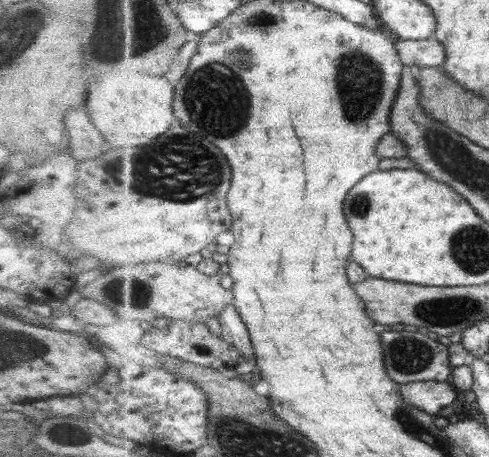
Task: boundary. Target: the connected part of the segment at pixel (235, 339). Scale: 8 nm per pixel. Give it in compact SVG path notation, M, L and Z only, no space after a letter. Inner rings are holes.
M234 304L227 306L217 319L221 326L223 340L233 345L239 351L240 357L249 357L249 359L256 357L247 324Z

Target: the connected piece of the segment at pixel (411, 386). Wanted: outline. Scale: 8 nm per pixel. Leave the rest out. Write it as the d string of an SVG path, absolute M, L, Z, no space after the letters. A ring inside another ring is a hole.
M435 380L401 384L400 392L404 402L433 416L438 416L443 408L451 407L459 394L460 392L452 385L451 381L439 382Z

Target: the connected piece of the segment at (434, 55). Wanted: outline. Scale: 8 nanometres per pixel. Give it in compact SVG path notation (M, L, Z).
M435 36L427 40L399 39L395 41L395 46L403 65L443 67L447 61L445 45Z

